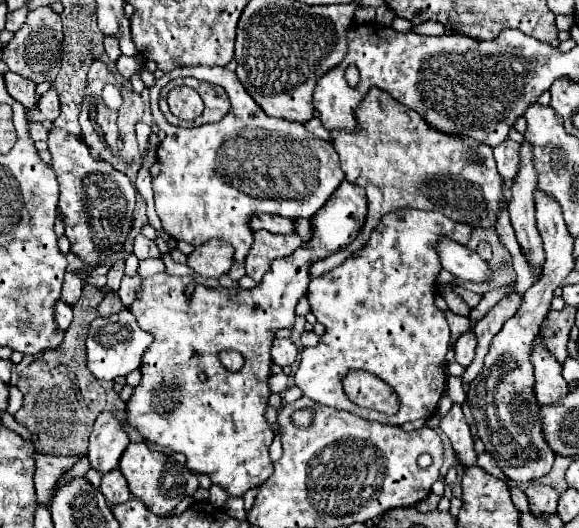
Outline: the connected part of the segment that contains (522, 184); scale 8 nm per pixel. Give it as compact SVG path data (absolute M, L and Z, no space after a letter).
M529 141L521 143L521 161L519 171L511 183L511 201L509 201L509 215L511 225L515 229L517 241L523 251L527 251L527 261L533 265L537 273L541 273L545 255L541 247L541 235L535 227L535 201L533 195L537 191L537 171L533 171L533 145Z

